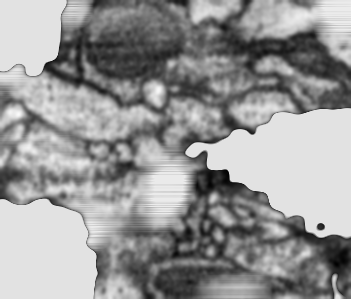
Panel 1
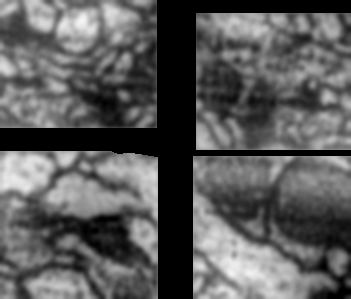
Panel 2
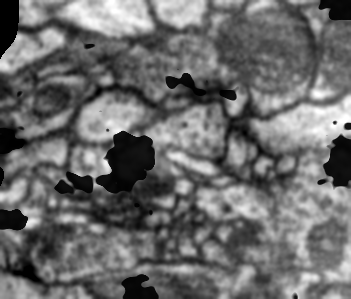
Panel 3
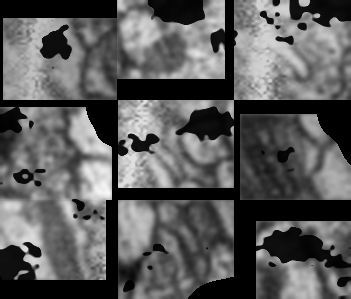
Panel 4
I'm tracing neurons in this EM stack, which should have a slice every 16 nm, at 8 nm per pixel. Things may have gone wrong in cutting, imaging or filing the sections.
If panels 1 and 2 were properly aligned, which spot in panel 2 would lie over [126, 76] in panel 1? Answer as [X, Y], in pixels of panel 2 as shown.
[311, 242]

